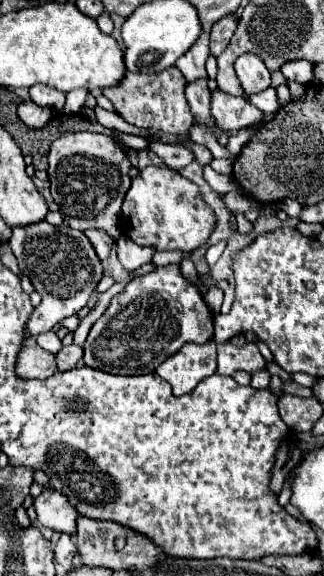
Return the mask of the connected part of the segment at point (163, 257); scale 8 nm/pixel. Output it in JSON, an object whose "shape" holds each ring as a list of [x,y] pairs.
{"shape":[[[157,251],[156,255],[154,255],[154,265],[160,265],[160,267],[164,267],[169,263],[180,264],[184,258],[191,258],[191,253],[185,253],[180,251]]]}

